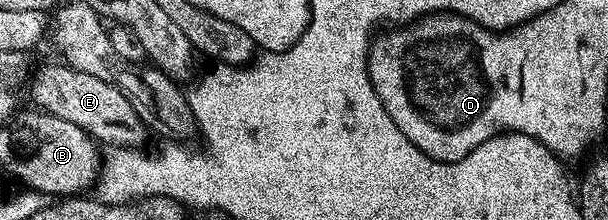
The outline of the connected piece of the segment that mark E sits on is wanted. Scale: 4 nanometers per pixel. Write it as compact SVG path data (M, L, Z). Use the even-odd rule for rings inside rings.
M65 63L57 64L48 66L43 73L35 72L29 78L30 97L41 112L76 123L76 127L106 147L132 149L141 144L138 129L143 128L142 121L116 87L104 83L104 79L96 79L96 75L84 75L84 71L76 71Z

